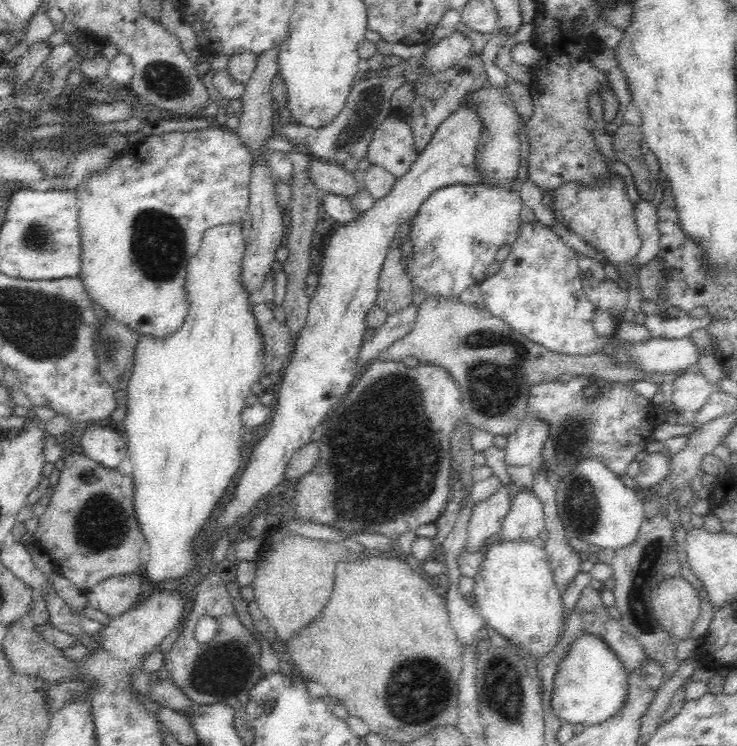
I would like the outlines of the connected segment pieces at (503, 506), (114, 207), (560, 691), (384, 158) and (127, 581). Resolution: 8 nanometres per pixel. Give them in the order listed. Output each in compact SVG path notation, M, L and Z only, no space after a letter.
M508 481L507 483L501 483L500 488L483 500L480 500L471 512L469 518L469 525L467 526L467 541L465 542L465 550L474 554L474 552L481 552L484 546L488 546L488 542L495 536L498 536L501 532L501 524L504 517L510 508L510 499L512 495L515 495L522 488L517 487L514 481Z
M213 125L209 129L196 129L190 132L172 131L161 135L147 136L140 146L130 146L124 156L108 162L104 171L93 173L88 181L83 181L83 184L75 189L80 210L78 229L81 233L80 274L78 276L82 279L84 288L93 302L100 304L110 317L114 317L126 327L138 331L139 335L146 334L152 338L166 338L182 327L189 310L185 291L186 264L200 251L205 230L212 228L212 226L233 223L240 226L246 220L250 201L251 158L249 150L240 142L234 131Z
M583 631L558 665L552 693L552 711L563 723L584 727L606 723L623 710L628 697L629 673L602 640Z
M388 116L374 130L367 150L367 159L372 165L381 166L396 178L409 172L418 155L411 129L394 116Z
M132 574L110 576L87 590L89 606L115 617L134 606L140 594L142 578Z

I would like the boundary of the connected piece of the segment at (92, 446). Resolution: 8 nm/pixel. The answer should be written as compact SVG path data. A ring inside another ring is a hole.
M114 425L87 426L81 436L84 454L92 461L106 468L116 468L127 457L125 437Z

